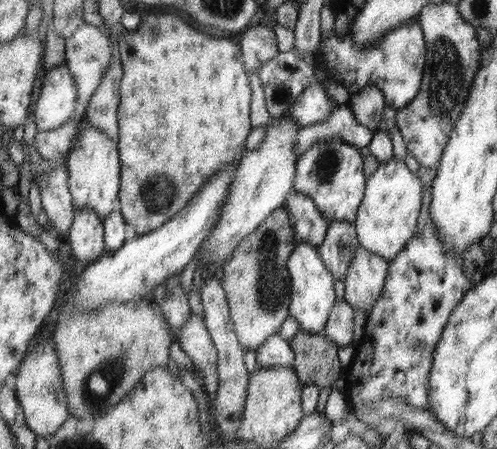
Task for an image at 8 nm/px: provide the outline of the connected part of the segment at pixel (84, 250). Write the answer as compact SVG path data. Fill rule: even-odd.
M77 210L70 233L65 239L69 254L90 265L107 252L104 241L104 221L92 210Z

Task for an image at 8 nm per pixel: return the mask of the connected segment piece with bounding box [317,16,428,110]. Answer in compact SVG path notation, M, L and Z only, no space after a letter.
M418 16L388 32L379 48L371 48L367 51L357 50L353 46L350 35L353 21L349 24L347 35L339 36L331 29L330 34L322 38L317 54L319 66L324 68L326 78L329 79L331 74L338 74L340 78L338 83L355 95L369 85L378 86L385 93L388 106L394 107L395 110L408 106L419 94L428 62L424 28Z

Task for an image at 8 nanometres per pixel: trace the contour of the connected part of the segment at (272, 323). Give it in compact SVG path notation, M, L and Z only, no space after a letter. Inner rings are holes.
M283 206L273 212L253 234L242 241L232 254L232 258L222 267L221 281L228 296L234 329L246 350L259 350L269 338L280 332L283 323L290 317L292 276L288 269L288 260L296 245L296 230L292 223L292 214Z

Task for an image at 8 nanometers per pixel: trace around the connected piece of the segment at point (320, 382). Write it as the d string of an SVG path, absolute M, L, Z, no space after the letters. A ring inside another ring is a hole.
M301 330L290 343L295 351L296 358L293 367L303 385L317 385L321 389L330 387L345 370L344 367L341 367L339 354L337 354L339 346L332 340L329 340L323 333L311 334L310 332Z

